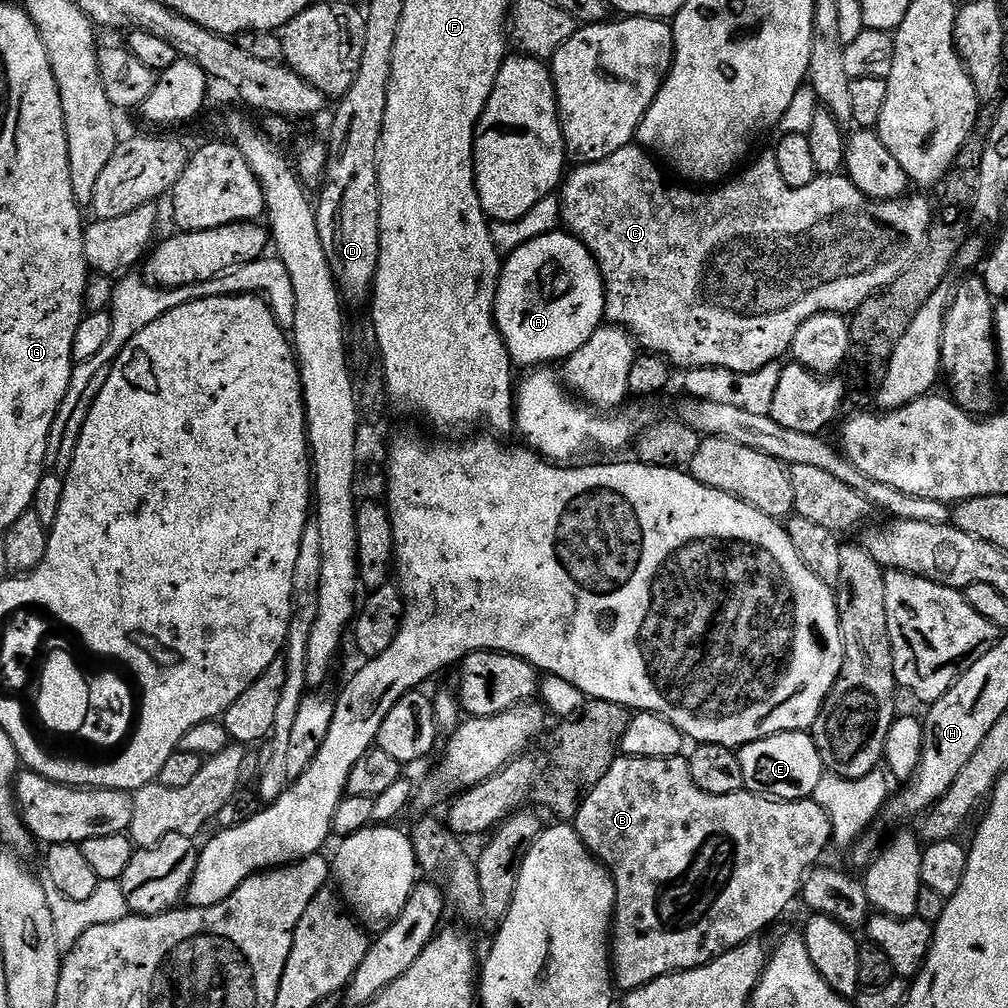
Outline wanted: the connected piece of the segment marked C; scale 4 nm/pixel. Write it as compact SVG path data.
M631 143L610 154L610 158L602 158L593 164L580 164L573 172L571 169L559 189L563 227L579 238L596 259L603 280L604 314L607 323L625 328L645 353L663 356L669 365L677 369L721 368L735 372L753 372L767 364L777 363L781 359L779 356L783 352L785 355L791 349L794 334L798 334L798 326L802 326L802 322L814 318L819 312L855 312L862 306L862 302L866 302L866 298L876 296L890 282L894 282L894 278L898 278L898 274L902 274L902 270L906 270L910 262L914 262L918 250L922 250L928 237L934 207L932 208L931 202L924 196L908 194L899 200L872 200L862 190L858 190L858 186L848 181L847 175L844 174L817 175L816 180L810 182L810 186L791 188L786 186L786 182L782 182L775 151L768 150L754 160L731 178L707 190L697 190L692 186L675 188L664 181L664 176L660 173L661 165L645 149Z

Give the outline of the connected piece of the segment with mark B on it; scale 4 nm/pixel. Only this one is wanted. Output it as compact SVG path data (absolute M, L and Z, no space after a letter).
M621 755L606 770L602 782L590 790L590 794L582 802L574 821L576 833L588 847L589 852L608 869L616 887L616 911L610 933L610 959L614 973L614 984L617 989L631 990L646 986L652 980L669 976L671 972L685 972L687 968L697 968L709 964L716 956L737 948L748 940L757 939L763 928L768 928L788 907L792 899L802 892L804 877L810 869L817 865L820 855L832 844L832 827L828 815L814 798L806 800L774 800L770 796L758 796L755 792L742 791L734 794L718 794L711 796L698 786L694 786L694 778L690 778L688 761L683 755L670 758L638 758Z

